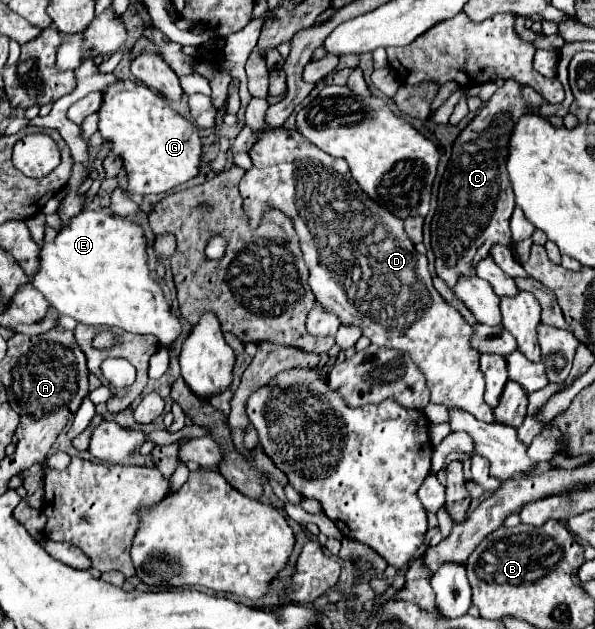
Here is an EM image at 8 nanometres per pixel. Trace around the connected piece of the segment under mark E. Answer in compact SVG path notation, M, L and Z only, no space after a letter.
M82 211L62 227L54 241L44 241L40 249L40 267L28 279L46 301L60 313L74 317L78 323L120 327L130 333L156 335L162 345L170 345L180 335L180 321L172 315L164 301L160 285L150 277L146 265L146 239L140 225L126 217L116 217L102 211Z

